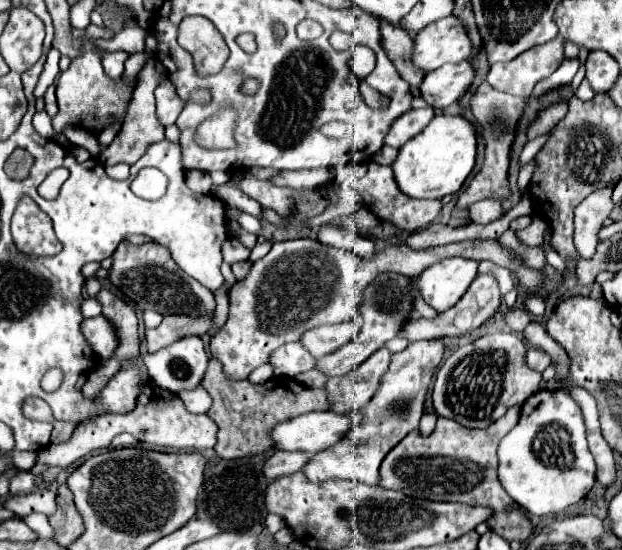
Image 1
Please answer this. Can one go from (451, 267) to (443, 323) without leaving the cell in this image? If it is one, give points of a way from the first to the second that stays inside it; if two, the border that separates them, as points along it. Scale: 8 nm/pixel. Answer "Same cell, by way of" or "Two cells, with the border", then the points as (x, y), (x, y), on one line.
Two cells, with the border (439, 313), (449, 310), (456, 302), (459, 302), (466, 293), (468, 286), (479, 275)

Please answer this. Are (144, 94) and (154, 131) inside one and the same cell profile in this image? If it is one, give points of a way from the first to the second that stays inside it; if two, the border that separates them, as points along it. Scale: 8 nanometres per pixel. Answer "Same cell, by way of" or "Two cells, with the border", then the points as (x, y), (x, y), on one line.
Same cell, by way of (141, 115)

